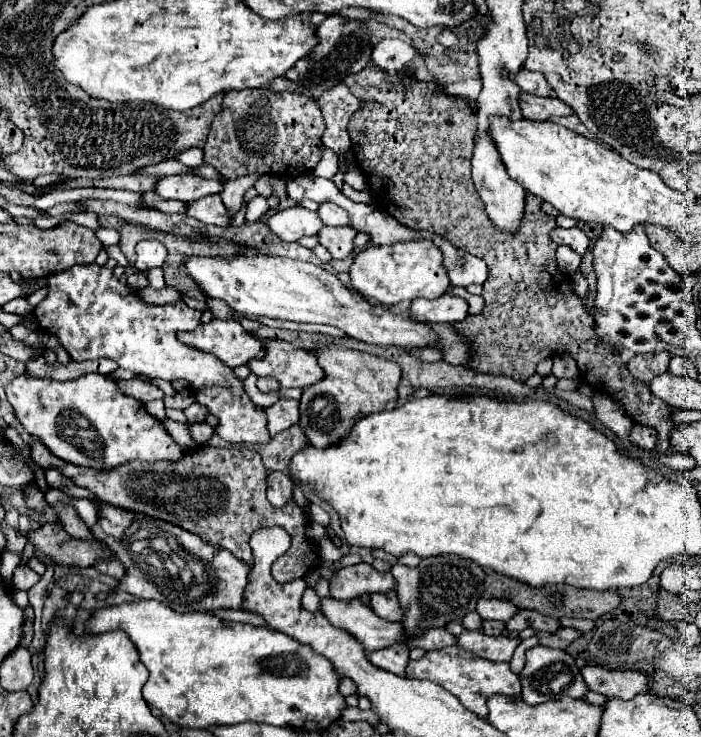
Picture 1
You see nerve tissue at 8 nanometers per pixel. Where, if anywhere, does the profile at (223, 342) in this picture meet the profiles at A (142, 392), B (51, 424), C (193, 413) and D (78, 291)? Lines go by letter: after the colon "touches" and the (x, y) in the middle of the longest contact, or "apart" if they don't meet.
A: apart
B: apart
C: apart
D: touches (198, 348)

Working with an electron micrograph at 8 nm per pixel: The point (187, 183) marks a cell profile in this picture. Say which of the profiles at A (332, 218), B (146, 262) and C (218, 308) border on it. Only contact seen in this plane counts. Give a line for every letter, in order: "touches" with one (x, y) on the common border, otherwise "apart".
A: apart
B: apart
C: apart

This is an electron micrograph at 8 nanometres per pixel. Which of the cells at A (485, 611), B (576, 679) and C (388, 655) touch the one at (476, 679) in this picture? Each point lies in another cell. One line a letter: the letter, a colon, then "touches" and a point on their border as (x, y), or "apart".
A: apart
B: touches (521, 684)
C: touches (406, 667)

